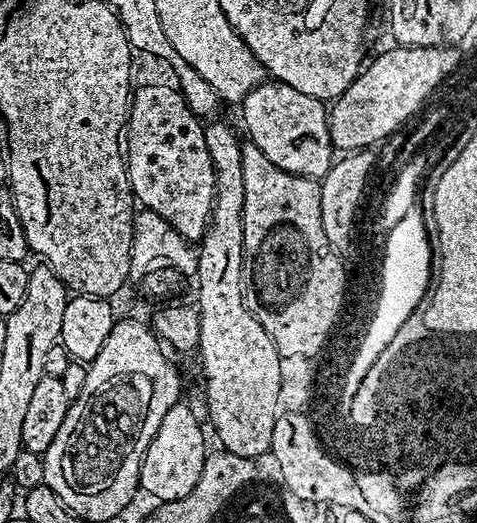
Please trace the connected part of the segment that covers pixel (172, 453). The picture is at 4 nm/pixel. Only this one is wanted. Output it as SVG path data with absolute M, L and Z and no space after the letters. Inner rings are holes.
M186 402L175 404L165 418L161 418L161 426L157 426L157 434L153 442L149 442L149 450L145 450L145 458L139 471L139 487L145 493L156 496L156 501L166 502L180 500L197 486L197 478L201 478L203 463L207 457L209 445L203 437L203 428L195 417L195 412Z

